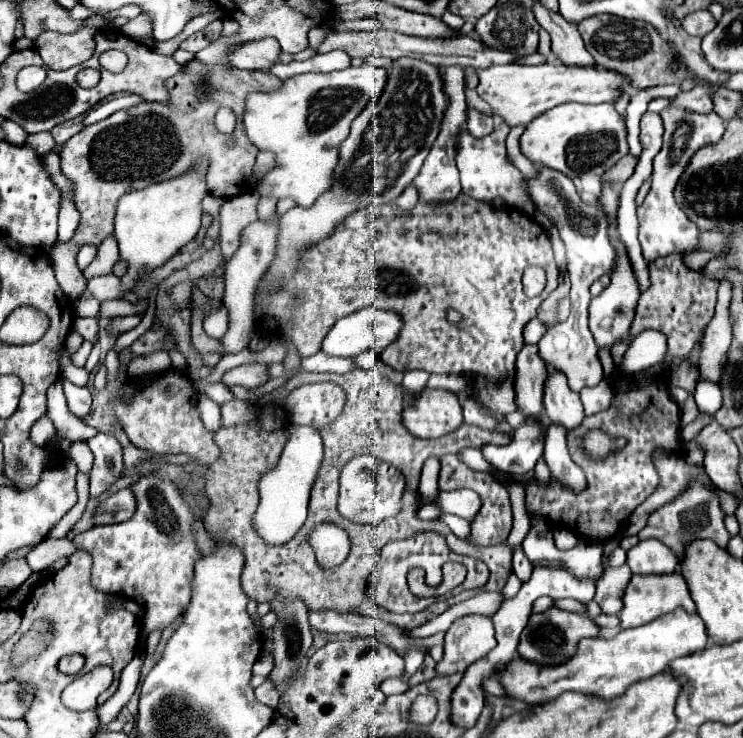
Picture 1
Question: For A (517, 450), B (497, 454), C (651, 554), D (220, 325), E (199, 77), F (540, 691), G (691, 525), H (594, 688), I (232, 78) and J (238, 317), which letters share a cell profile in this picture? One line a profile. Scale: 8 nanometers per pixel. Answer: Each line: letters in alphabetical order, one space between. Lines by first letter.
A B
C
D
E I
F H
G
J

